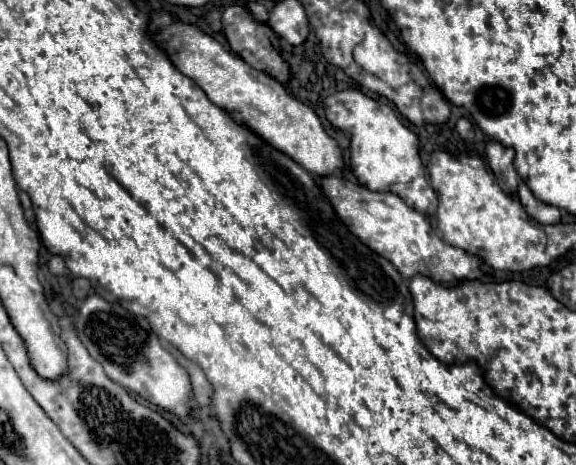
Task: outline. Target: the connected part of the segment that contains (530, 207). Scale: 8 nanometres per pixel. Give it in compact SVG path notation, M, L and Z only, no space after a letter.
M520 182L518 198L520 198L524 210L528 212L528 216L534 218L538 224L558 224L560 222L560 210L540 202L524 182Z

